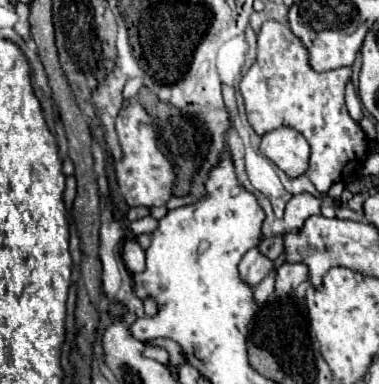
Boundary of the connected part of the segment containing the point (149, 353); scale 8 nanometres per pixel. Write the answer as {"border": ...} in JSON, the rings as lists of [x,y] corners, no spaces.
{"border":[[[145,346],[144,356],[157,360],[162,364],[167,364],[169,361],[167,352],[164,349],[158,347]]]}

